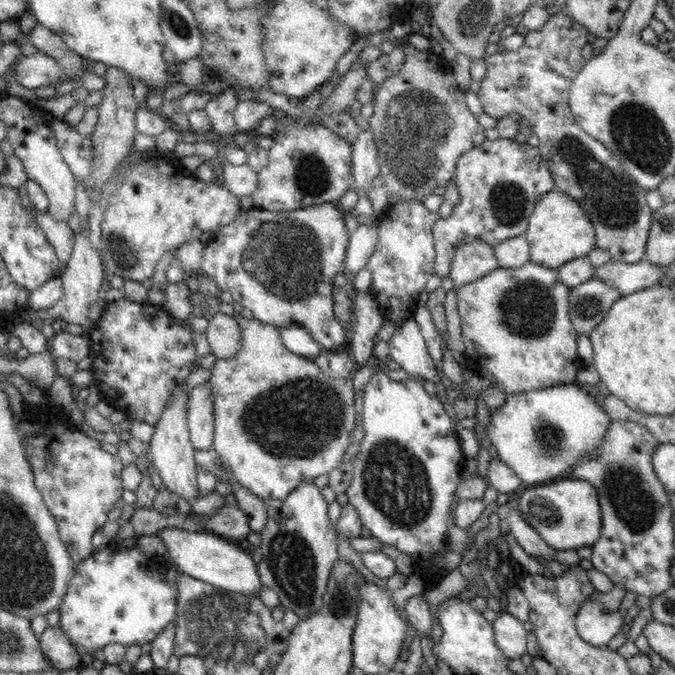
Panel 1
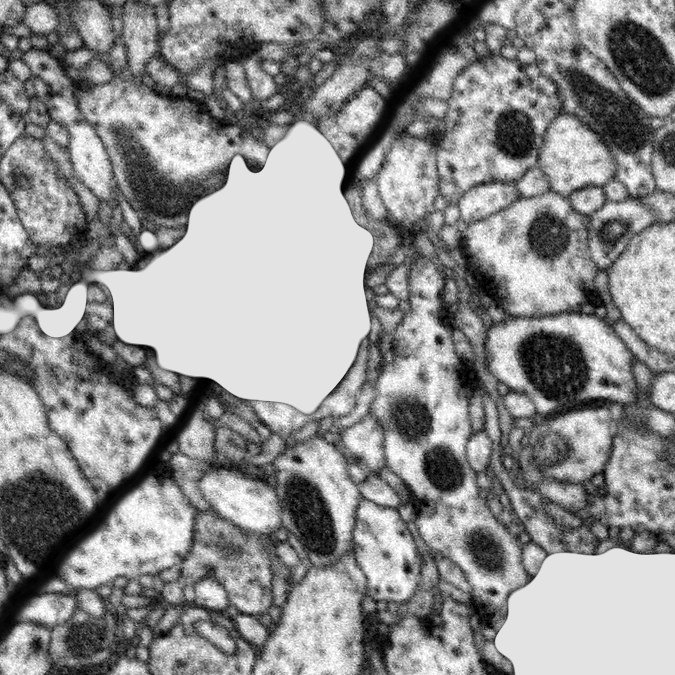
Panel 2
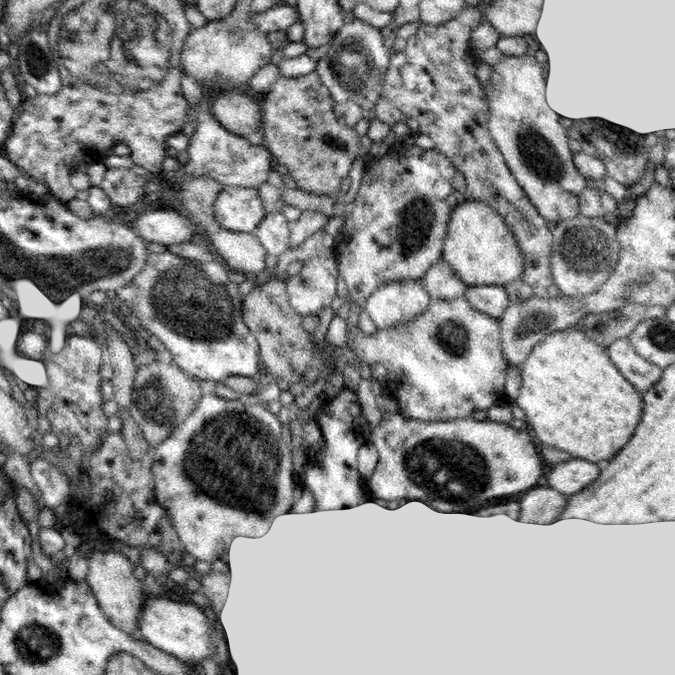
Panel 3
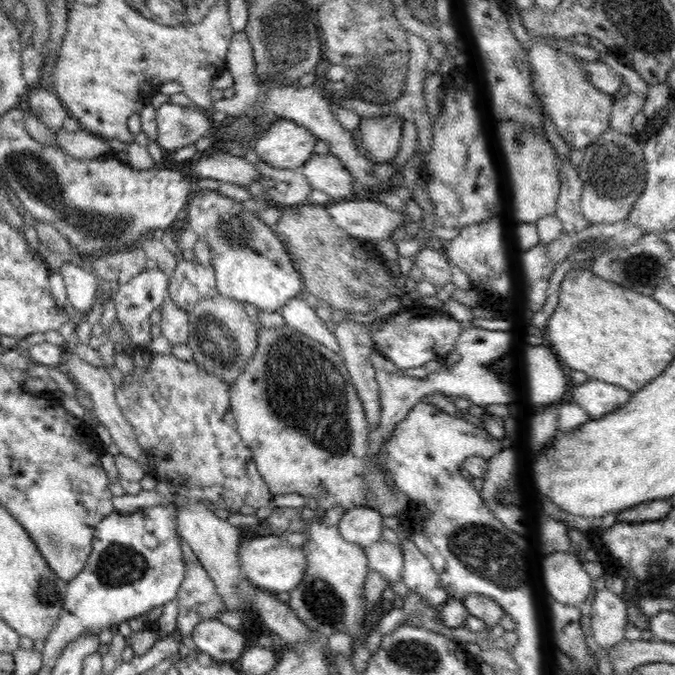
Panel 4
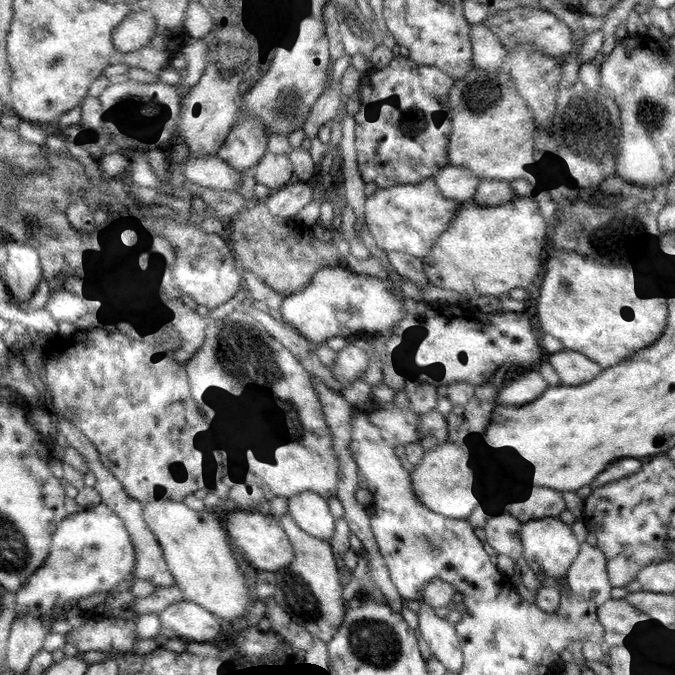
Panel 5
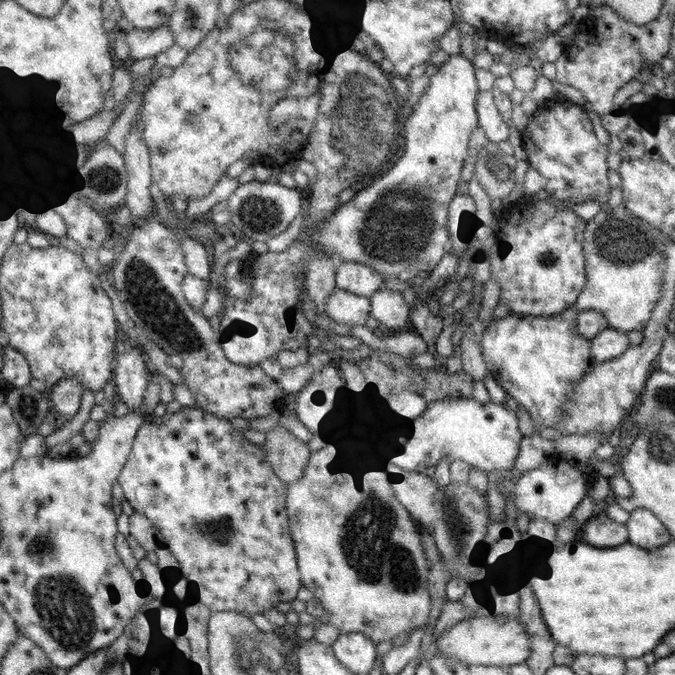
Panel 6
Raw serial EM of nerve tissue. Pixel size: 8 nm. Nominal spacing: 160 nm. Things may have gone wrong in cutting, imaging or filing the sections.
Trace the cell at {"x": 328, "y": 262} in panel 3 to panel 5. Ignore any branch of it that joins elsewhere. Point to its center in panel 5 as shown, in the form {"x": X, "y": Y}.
{"x": 288, "y": 201}

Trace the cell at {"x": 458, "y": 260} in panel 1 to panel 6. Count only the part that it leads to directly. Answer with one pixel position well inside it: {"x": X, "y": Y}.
{"x": 536, "y": 360}

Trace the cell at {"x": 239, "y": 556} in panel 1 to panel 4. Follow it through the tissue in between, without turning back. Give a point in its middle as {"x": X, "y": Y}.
{"x": 268, "y": 562}

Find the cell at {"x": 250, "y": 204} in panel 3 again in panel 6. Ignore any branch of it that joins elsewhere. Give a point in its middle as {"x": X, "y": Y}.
{"x": 351, "y": 276}

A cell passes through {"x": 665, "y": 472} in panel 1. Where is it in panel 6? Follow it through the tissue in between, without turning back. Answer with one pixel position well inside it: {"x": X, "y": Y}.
{"x": 645, "y": 531}

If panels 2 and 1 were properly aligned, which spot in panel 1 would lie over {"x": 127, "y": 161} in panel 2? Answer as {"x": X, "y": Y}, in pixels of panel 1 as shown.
{"x": 103, "y": 212}

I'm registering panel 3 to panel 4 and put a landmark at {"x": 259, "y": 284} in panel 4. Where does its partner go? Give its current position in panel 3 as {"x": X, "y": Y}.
{"x": 220, "y": 370}

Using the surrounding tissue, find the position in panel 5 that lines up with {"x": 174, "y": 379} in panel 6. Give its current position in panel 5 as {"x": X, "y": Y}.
{"x": 69, "y": 291}

